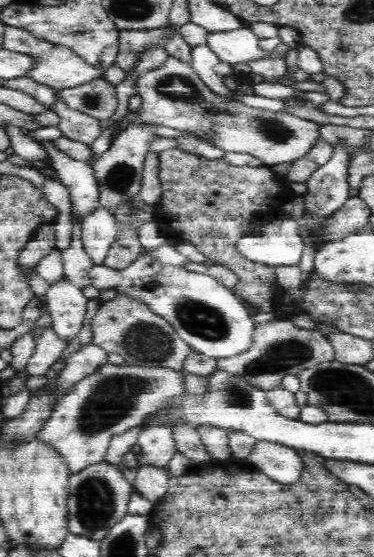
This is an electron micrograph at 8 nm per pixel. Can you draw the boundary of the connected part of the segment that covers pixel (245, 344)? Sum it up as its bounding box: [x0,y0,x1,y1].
[89,248,255,358]

